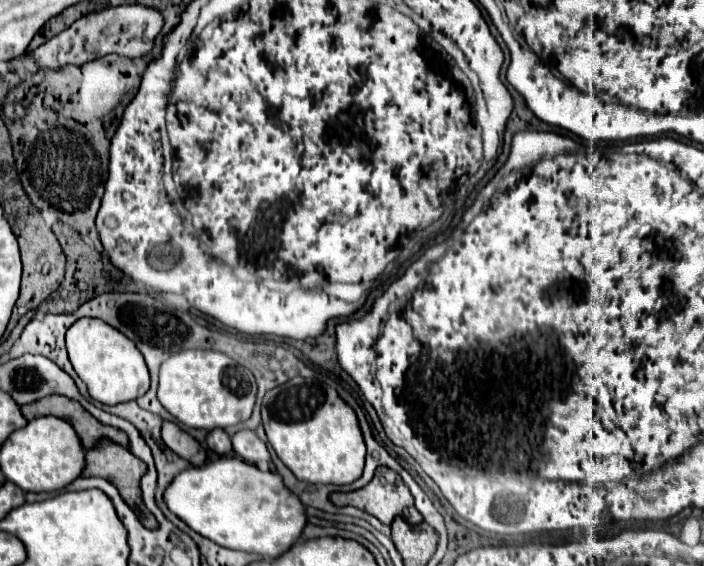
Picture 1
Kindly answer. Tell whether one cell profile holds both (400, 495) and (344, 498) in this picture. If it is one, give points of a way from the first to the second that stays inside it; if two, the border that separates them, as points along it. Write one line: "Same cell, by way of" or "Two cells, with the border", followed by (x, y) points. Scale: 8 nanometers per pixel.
Same cell, by way of (402, 501)

